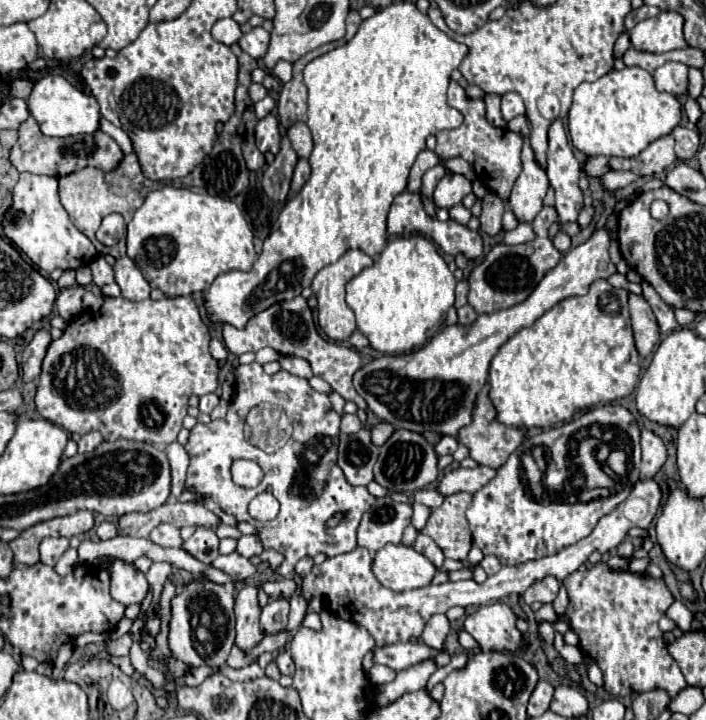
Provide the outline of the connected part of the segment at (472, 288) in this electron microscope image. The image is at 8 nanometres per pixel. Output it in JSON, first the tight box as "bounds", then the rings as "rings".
{"bounds":[469,208,561,314],"rings":[[[543,208],[531,222],[535,230],[535,240],[519,246],[497,244],[485,256],[485,260],[473,268],[469,276],[469,304],[477,310],[477,314],[491,314],[523,302],[541,282],[545,272],[557,266],[557,262],[561,260],[561,252],[549,240],[549,226],[553,222],[557,222],[555,208]]]}

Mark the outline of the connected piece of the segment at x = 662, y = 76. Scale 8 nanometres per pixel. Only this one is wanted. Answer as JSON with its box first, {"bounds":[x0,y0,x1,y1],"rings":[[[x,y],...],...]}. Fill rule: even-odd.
{"bounds":[653,62,687,96],"rings":[[[665,62],[653,74],[655,86],[661,92],[669,92],[673,96],[687,94],[687,66],[681,62]]]}

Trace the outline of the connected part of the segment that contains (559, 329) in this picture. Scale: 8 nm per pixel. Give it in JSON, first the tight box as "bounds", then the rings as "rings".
{"bounds":[489,280,641,430],"rings":[[[595,280],[585,296],[573,296],[559,302],[533,326],[511,336],[499,348],[489,368],[489,398],[497,410],[497,420],[511,428],[549,430],[573,420],[581,410],[629,396],[635,390],[641,366],[629,322],[627,294],[627,290],[613,288],[607,280]]]}

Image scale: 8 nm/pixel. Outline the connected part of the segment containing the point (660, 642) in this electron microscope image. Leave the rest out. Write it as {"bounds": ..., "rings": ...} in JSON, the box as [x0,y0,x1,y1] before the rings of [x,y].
{"bounds":[559,562,687,698],"rings":[[[599,562],[587,570],[577,570],[563,580],[563,586],[569,594],[569,606],[565,614],[559,616],[567,620],[571,630],[579,636],[579,648],[585,656],[597,662],[603,672],[603,688],[613,696],[631,696],[641,694],[653,688],[663,688],[671,698],[677,696],[681,688],[687,686],[677,662],[667,652],[667,644],[663,632],[659,628],[661,616],[665,616],[667,608],[673,604],[673,594],[669,592],[663,578],[651,578],[647,574],[633,574],[627,570],[615,572],[607,562]]]}

